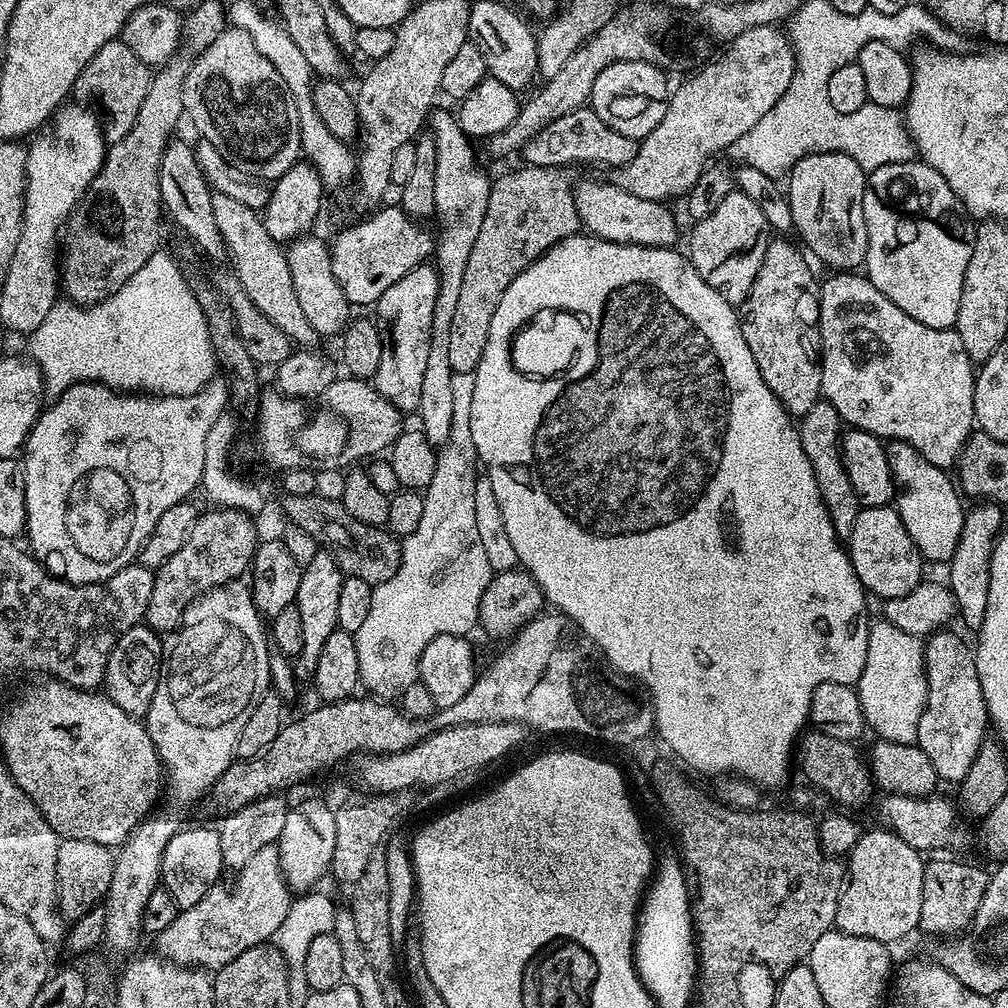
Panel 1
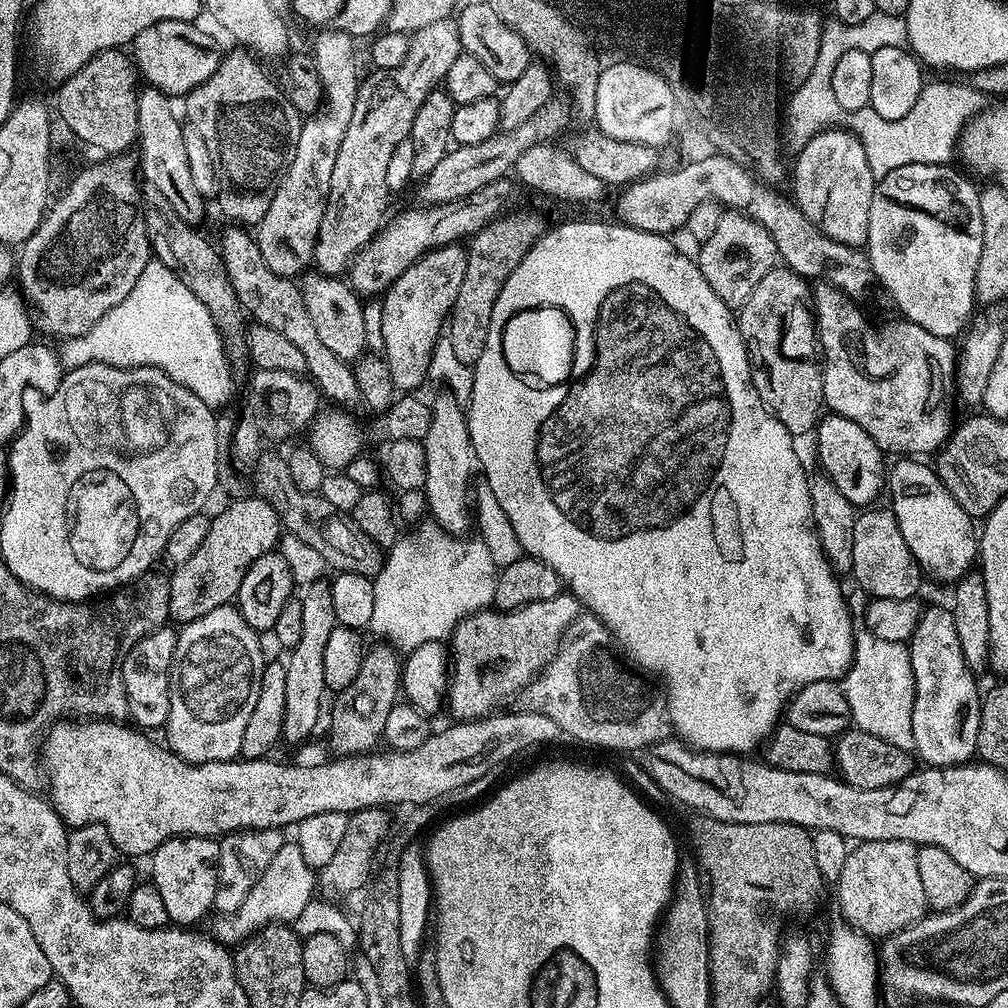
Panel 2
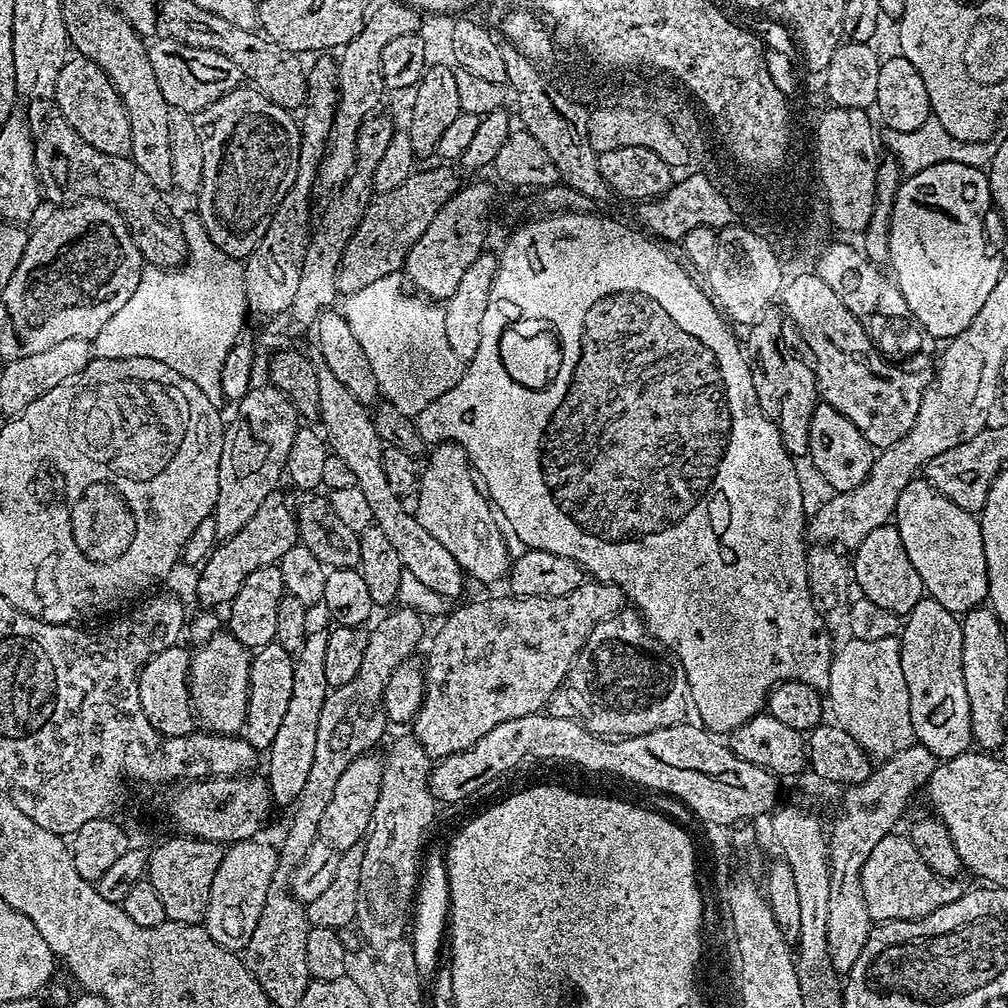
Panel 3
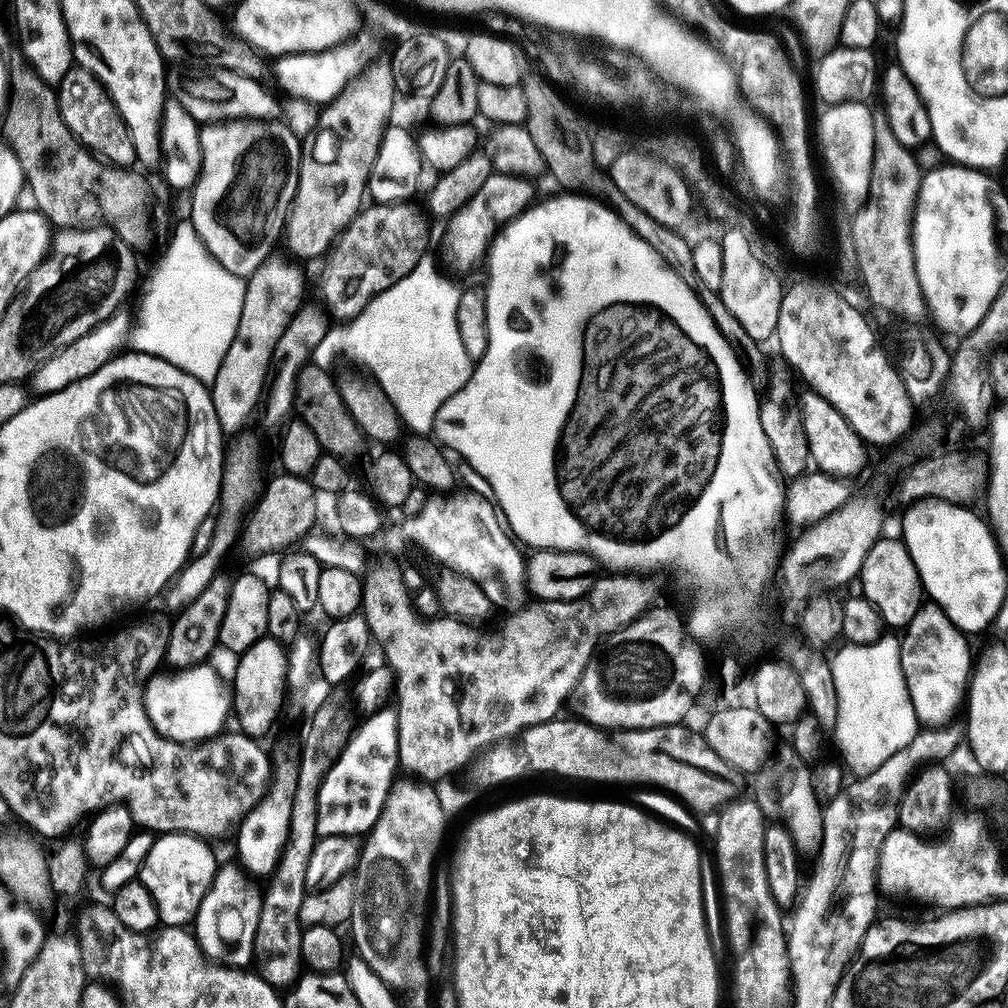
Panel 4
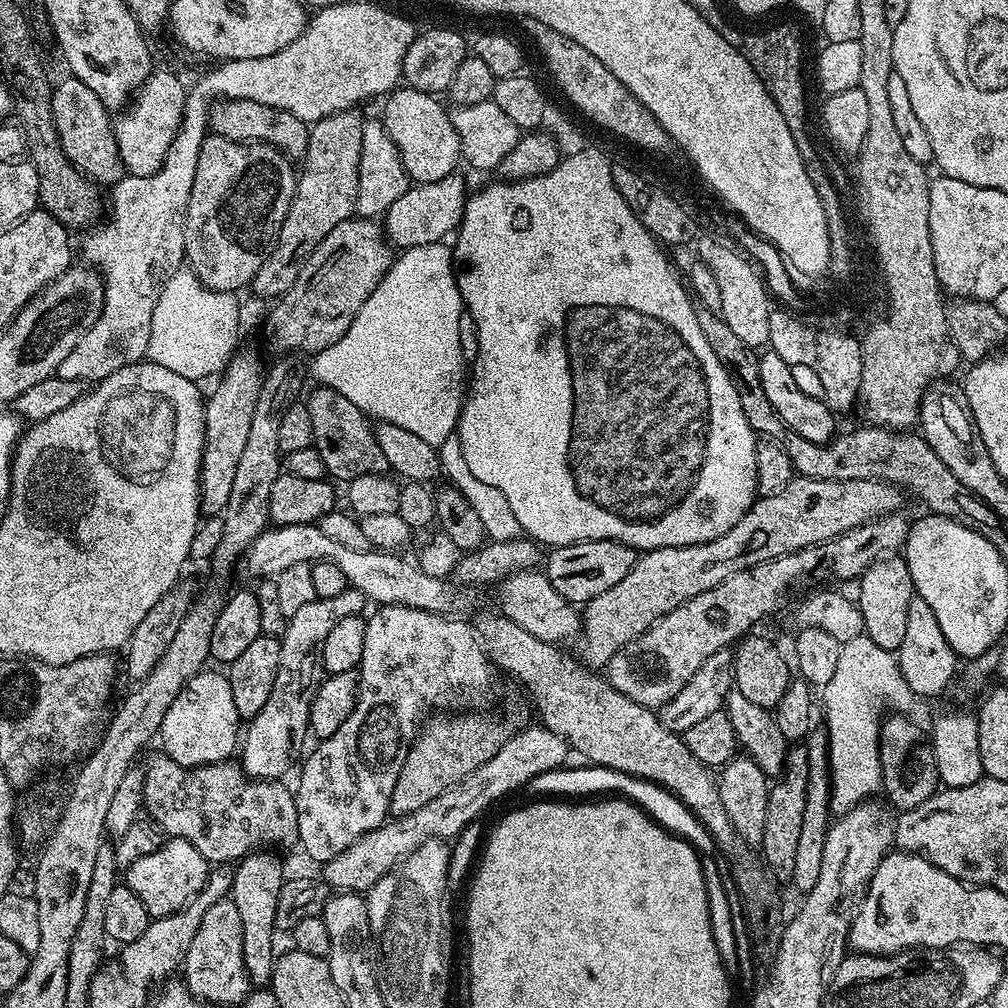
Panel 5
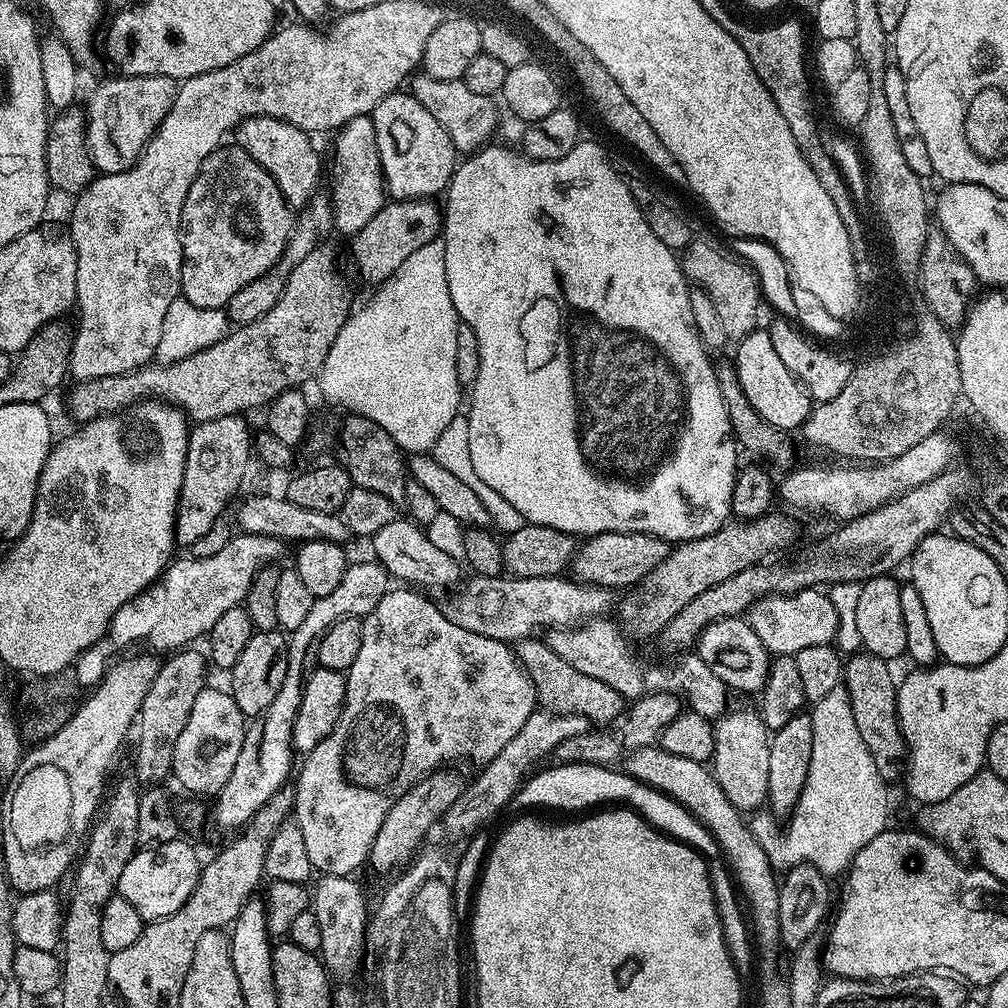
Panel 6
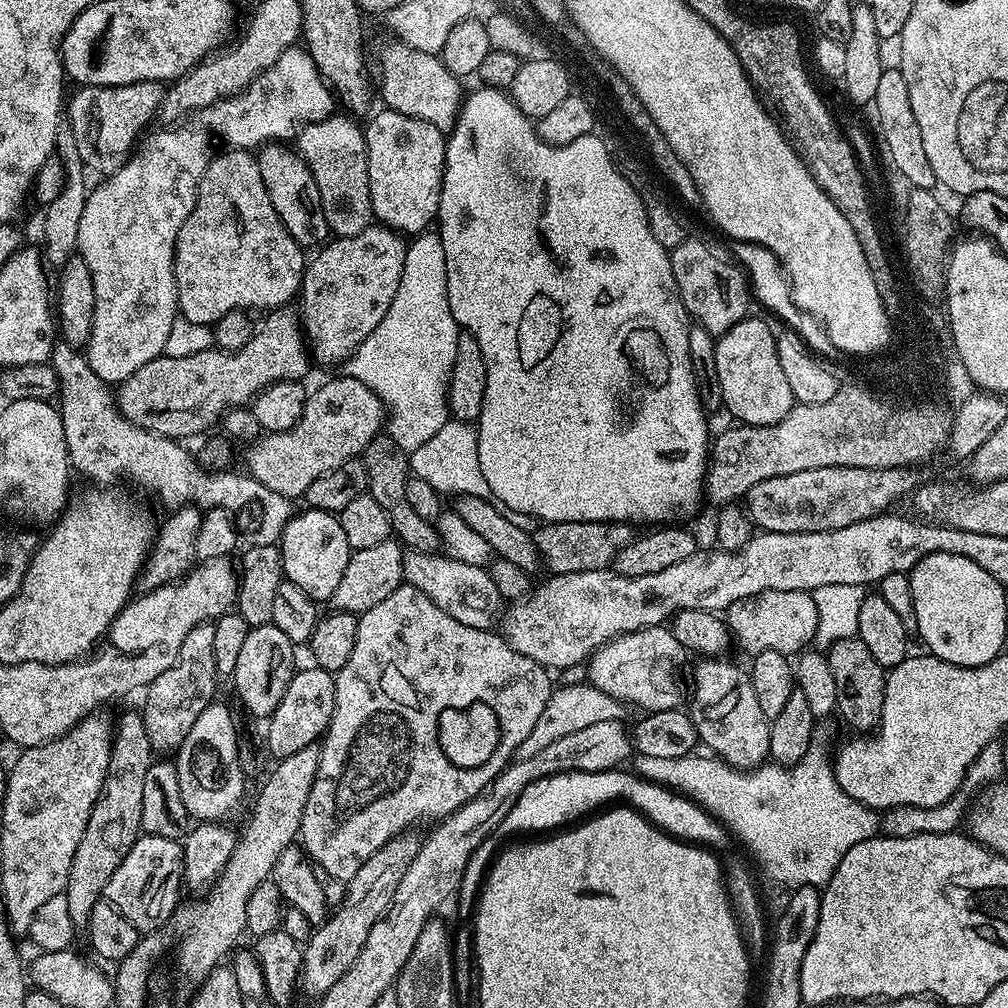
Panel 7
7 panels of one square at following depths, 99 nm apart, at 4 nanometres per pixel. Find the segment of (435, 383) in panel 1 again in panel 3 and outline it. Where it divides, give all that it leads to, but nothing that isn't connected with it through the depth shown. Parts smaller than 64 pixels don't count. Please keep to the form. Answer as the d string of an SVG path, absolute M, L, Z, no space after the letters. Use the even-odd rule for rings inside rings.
M440 442L432 453L429 451L428 469L418 476L418 510L415 518L426 528L427 533L434 535L442 542L446 550L457 559L458 566L463 568L469 577L474 576L484 584L492 584L503 577L510 567L510 557L502 534L498 534L498 522L494 522L493 505L487 495L474 486L473 467L468 463L466 450L460 444Z

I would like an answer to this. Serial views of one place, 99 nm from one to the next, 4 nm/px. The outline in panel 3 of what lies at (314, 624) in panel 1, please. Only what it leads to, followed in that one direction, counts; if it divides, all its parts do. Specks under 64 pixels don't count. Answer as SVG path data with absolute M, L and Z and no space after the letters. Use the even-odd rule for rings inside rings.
M309 631L304 637L304 643L298 649L298 655L294 660L294 686L290 690L290 698L286 710L280 719L280 725L276 727L276 733L272 739L272 745L266 749L268 756L268 772L266 779L268 789L272 792L272 799L277 805L291 805L296 795L302 790L306 782L306 774L310 772L310 762L314 760L314 738L318 726L318 714L322 710L323 700L330 692L330 685L326 682L326 635L323 631Z

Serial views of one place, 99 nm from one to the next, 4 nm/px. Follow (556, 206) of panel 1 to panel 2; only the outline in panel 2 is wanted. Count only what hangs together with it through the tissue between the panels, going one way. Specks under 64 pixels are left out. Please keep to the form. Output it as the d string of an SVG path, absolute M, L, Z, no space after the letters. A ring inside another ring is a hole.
M508 214L503 218L490 221L484 229L467 241L466 274L462 278L462 286L458 286L458 298L452 307L452 315L446 321L446 339L450 342L450 346L454 346L454 355L458 357L458 362L474 366L478 358L482 358L482 350L486 350L486 334L490 334L490 318L494 314L494 302L498 302L498 294L506 278L514 274L518 262L526 258L530 246L534 246L534 242L538 242L538 238L543 236L545 231L546 225L540 216L510 216Z

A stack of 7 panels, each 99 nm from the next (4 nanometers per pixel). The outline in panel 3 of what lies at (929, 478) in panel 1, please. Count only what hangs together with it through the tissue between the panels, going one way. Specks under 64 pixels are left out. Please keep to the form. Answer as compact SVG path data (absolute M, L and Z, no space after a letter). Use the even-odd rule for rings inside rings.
M923 478L911 480L896 503L894 523L902 534L902 546L922 578L924 591L942 602L946 610L963 614L981 607L988 599L988 571L979 519L973 513L954 506Z

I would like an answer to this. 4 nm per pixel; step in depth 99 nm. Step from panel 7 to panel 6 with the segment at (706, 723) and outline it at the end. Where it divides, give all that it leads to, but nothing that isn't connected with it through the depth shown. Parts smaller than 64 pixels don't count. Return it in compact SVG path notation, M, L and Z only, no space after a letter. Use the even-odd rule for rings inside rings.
M759 711L732 712L724 715L714 724L714 754L710 761L710 769L718 785L725 792L726 798L741 813L755 813L765 807L770 786L770 733L762 722Z

